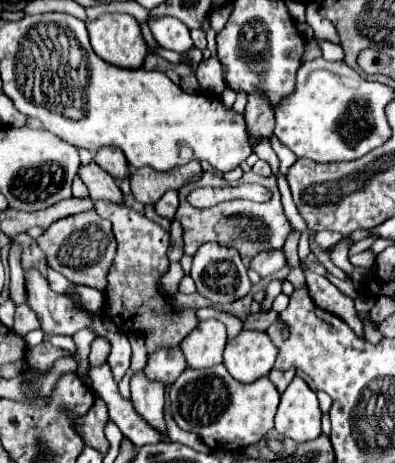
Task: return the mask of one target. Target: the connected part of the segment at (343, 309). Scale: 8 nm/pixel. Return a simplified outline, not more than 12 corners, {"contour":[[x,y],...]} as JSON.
{"contour":[[304,271],[312,301],[338,315],[365,338],[354,299],[328,279]]}

